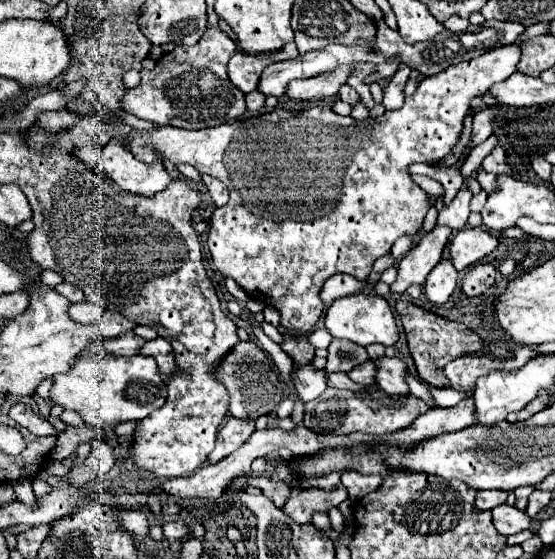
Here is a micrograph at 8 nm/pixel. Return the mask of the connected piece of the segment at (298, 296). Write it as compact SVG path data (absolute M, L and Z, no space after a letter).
M514 43L492 49L476 59L452 65L446 71L420 81L416 93L406 97L402 109L386 111L374 121L340 117L330 107L310 107L302 111L272 109L258 117L198 131L168 125L154 125L150 131L140 131L124 121L106 123L96 115L86 113L78 117L78 123L72 129L60 133L44 131L38 125L32 125L26 133L26 141L36 151L44 151L48 147L74 153L84 145L102 147L98 135L110 133L110 139L124 141L128 151L138 155L138 159L144 163L172 161L176 167L180 163L188 163L196 167L200 175L206 173L220 179L230 191L230 201L224 207L214 209L208 219L208 249L216 271L220 271L224 277L232 277L250 299L274 307L280 313L280 325L288 333L306 335L314 329L324 313L320 291L330 275L348 273L360 281L366 281L374 261L382 255L388 255L398 237L418 237L422 221L432 203L430 197L410 179L408 165L430 165L446 157L458 143L464 115L470 109L470 99L476 95L486 95L494 83L508 79L516 71L518 61L520 45Z

